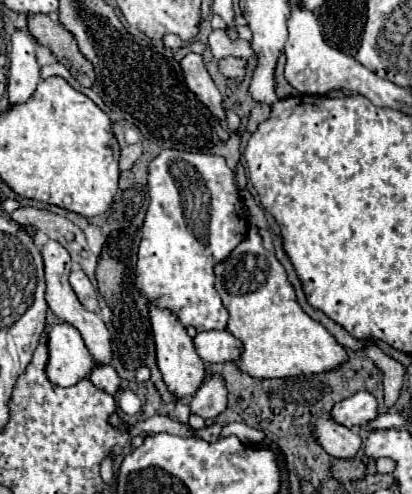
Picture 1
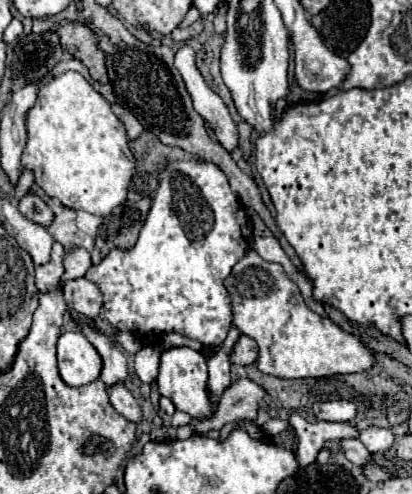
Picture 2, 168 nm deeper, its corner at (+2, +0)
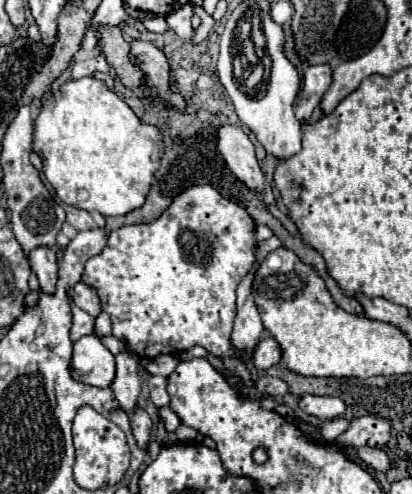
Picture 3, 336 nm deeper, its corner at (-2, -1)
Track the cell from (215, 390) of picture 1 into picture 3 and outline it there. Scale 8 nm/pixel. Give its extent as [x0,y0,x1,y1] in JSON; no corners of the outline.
[232,263,264,353]

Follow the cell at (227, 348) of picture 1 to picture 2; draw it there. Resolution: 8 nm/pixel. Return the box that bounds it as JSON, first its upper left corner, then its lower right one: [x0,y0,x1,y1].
[232,336,258,366]

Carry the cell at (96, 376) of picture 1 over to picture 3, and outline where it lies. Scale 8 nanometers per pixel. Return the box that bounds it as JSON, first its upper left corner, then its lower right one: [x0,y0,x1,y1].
[130,409,152,449]

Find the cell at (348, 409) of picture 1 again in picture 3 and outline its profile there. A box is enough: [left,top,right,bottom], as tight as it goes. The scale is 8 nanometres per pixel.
[300,395,346,419]

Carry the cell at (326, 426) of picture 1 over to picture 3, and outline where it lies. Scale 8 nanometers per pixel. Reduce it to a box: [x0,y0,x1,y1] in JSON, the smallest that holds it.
[358,447,390,471]

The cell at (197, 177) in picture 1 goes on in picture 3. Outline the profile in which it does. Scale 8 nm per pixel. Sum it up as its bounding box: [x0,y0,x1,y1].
[82,185,256,359]

